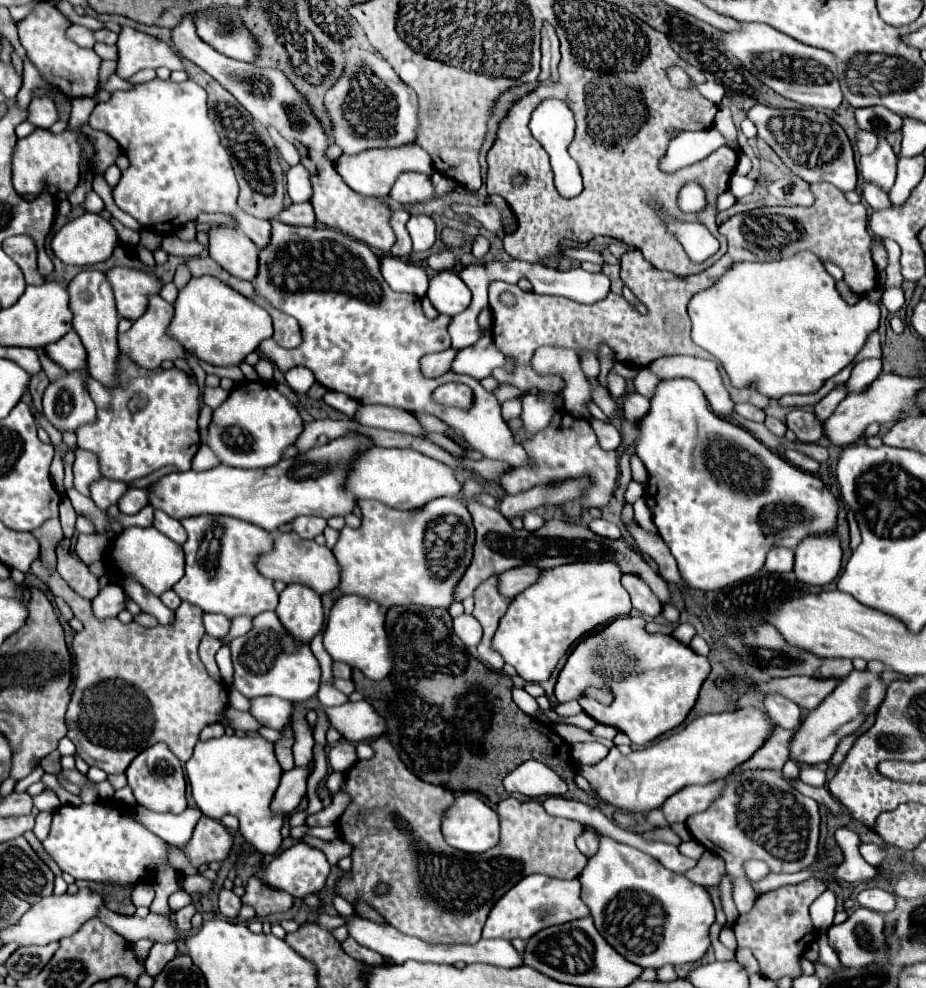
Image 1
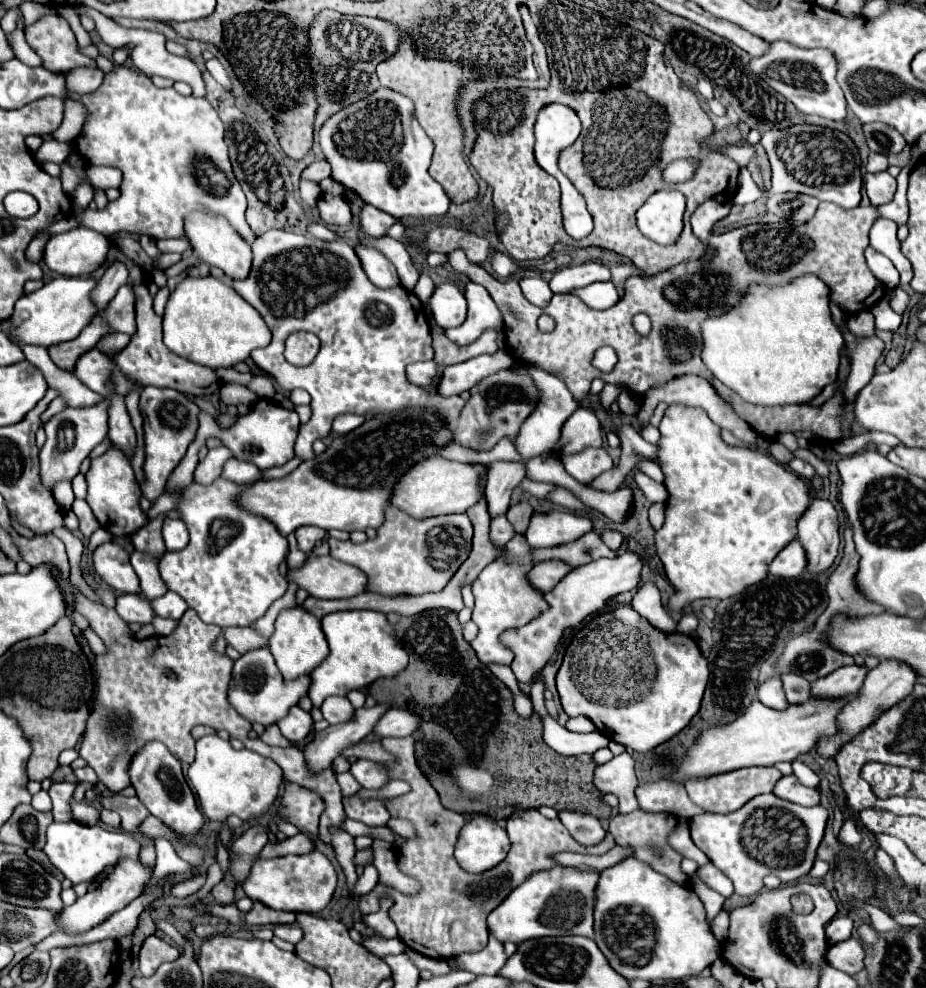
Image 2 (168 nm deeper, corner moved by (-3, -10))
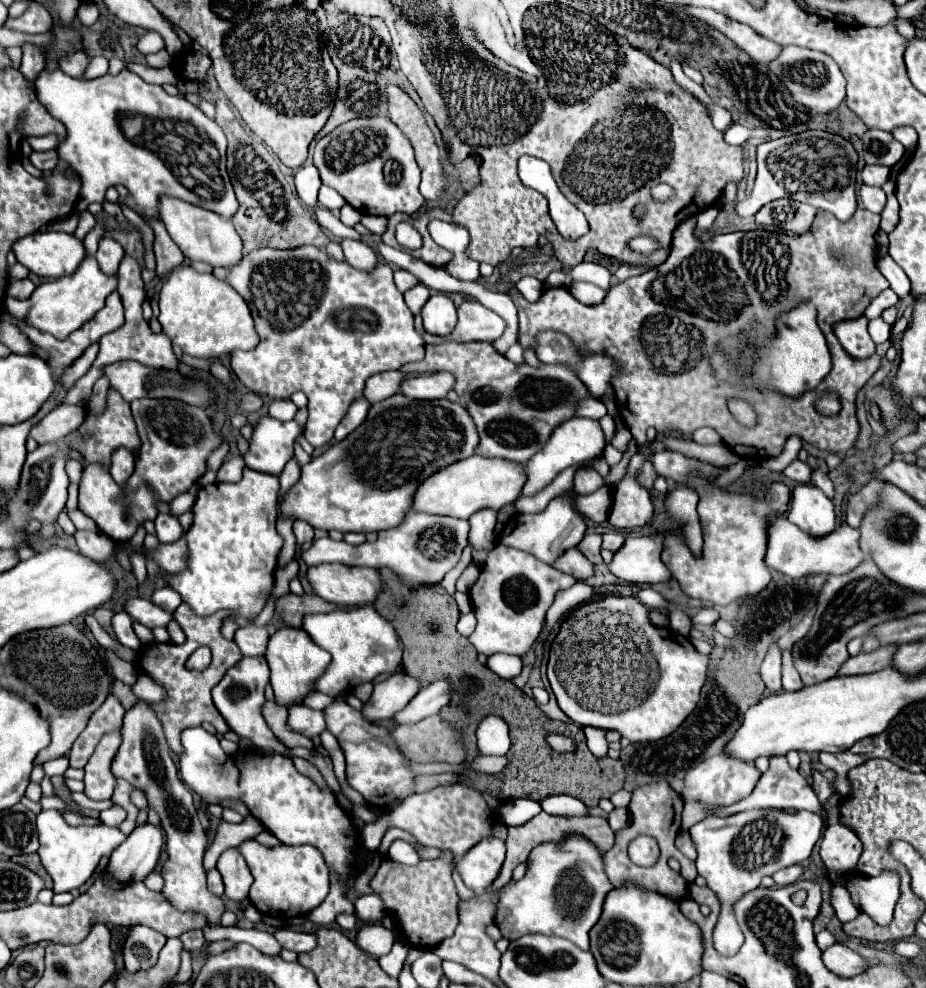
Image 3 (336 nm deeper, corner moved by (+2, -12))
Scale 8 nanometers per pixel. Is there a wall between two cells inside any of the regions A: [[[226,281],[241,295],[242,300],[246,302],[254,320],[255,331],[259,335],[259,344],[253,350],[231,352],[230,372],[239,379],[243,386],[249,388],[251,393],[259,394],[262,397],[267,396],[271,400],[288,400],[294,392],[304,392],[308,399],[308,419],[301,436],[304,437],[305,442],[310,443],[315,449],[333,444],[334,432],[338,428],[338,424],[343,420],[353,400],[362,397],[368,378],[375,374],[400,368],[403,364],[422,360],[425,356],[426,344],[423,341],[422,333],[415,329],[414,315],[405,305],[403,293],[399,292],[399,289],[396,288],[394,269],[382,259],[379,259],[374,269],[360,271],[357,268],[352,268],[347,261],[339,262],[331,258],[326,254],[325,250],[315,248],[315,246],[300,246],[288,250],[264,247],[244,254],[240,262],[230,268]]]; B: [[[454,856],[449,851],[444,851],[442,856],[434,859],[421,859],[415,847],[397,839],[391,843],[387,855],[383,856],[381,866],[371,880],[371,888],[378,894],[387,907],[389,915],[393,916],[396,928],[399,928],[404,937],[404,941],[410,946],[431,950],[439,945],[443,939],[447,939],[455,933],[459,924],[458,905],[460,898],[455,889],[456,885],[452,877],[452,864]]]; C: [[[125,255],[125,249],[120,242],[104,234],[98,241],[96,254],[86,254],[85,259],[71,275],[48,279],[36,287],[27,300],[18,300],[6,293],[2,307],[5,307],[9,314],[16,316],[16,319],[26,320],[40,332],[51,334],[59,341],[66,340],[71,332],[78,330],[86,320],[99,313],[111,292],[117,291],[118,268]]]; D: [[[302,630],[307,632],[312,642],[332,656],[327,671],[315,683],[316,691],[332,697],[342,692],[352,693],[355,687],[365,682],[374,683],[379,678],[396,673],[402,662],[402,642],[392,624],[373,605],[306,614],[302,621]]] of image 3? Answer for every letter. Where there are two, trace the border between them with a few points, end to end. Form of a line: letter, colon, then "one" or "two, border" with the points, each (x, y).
A: one
B: two, border (385, 855), (411, 866), (422, 859)
C: two, border (94, 255), (98, 265), (106, 273), (117, 273)
D: one

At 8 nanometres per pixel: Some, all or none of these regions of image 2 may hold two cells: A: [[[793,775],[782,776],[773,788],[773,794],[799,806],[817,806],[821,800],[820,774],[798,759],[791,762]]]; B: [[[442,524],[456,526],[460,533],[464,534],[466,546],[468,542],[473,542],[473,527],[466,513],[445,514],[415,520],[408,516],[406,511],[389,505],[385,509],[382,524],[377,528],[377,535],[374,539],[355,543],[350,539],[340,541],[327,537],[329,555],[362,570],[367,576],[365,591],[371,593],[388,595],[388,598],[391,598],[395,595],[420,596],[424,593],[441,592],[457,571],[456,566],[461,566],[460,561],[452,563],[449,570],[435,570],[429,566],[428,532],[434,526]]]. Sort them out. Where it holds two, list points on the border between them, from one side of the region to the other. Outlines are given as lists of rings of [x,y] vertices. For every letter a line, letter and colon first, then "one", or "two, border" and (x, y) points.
A: two, border (793, 775), (804, 785), (820, 790)
B: one

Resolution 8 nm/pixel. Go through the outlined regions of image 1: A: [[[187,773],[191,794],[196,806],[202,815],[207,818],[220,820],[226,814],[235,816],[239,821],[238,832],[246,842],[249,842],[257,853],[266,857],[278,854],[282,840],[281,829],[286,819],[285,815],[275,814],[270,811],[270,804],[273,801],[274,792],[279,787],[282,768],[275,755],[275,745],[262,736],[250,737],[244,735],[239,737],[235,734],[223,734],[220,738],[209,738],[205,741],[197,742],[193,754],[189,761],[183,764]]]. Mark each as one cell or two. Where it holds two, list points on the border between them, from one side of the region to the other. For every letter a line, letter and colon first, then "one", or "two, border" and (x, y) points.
A: one

